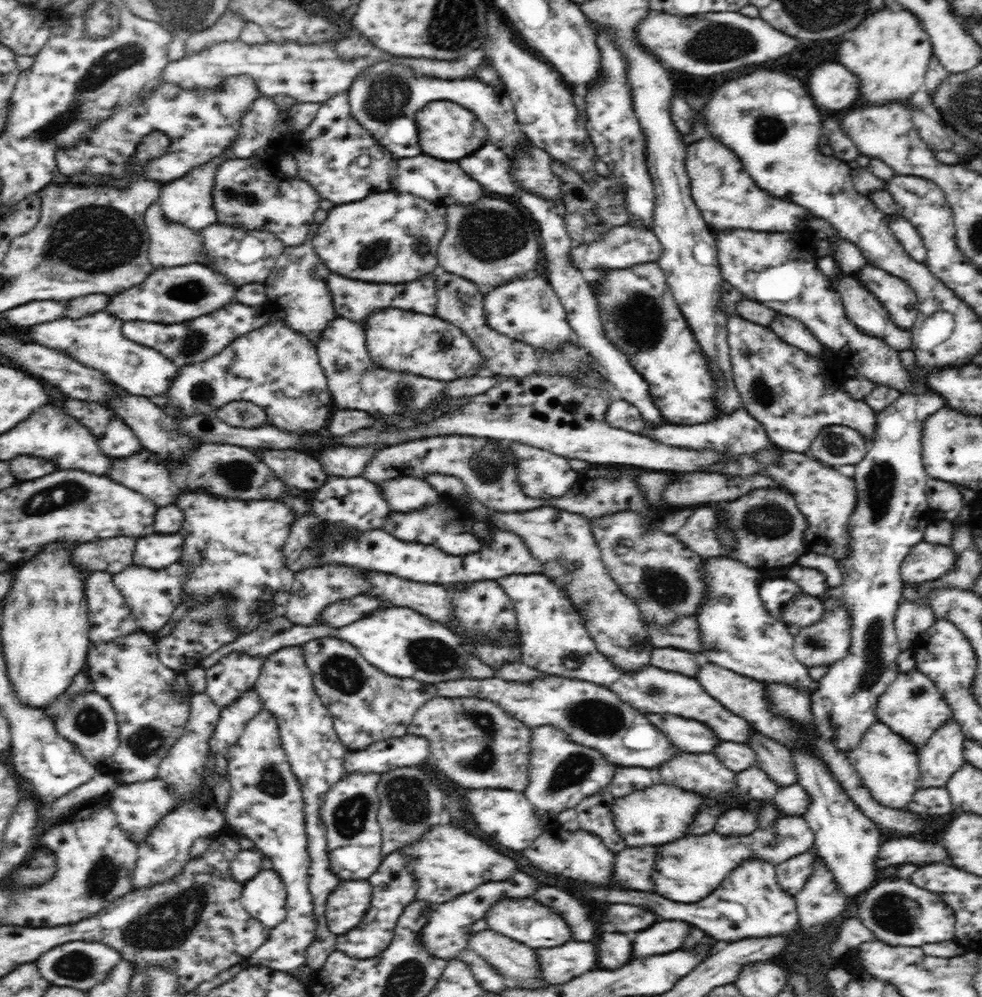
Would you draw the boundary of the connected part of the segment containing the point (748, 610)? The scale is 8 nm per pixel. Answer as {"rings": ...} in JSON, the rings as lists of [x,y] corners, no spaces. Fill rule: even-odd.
{"rings":[[[716,556],[706,558],[703,572],[705,572],[705,584],[707,584],[705,588],[707,601],[694,616],[701,634],[702,661],[733,670],[754,680],[764,683],[784,683],[812,694],[816,690],[817,682],[808,676],[809,669],[800,665],[798,659],[795,658],[793,649],[795,634],[782,620],[774,618],[767,612],[760,598],[758,578],[762,575],[762,571],[750,568],[730,556]]]}

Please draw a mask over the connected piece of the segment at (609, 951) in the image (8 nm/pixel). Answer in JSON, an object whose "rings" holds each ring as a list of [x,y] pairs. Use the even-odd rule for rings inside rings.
{"rings":[[[602,934],[598,940],[597,964],[599,968],[617,969],[630,962],[632,940],[628,934]]]}

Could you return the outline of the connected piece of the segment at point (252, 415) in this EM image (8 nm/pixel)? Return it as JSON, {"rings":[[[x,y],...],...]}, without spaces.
{"rings":[[[234,401],[226,404],[216,414],[222,422],[234,427],[256,428],[269,423],[266,412],[248,401]]]}

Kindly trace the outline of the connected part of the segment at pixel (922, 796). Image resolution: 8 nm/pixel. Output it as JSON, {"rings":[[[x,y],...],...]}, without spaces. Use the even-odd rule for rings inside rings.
{"rings":[[[929,787],[917,789],[912,795],[908,808],[916,814],[942,816],[952,811],[951,798],[946,787]]]}

